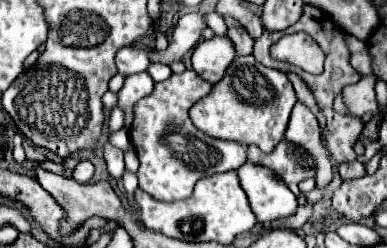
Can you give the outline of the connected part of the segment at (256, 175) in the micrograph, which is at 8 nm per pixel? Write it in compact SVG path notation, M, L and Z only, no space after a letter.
M245 162L237 172L259 222L275 222L295 214L297 196L273 170Z

